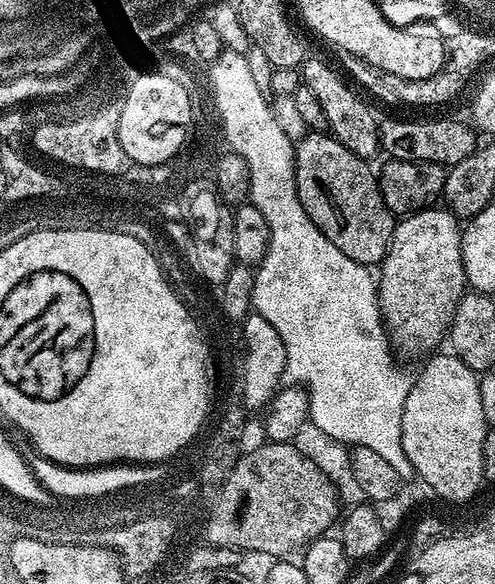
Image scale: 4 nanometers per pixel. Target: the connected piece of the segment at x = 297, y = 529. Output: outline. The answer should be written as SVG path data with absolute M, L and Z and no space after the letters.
M273 441L271 443L263 443L257 449L252 449L243 454L240 458L240 462L236 464L230 471L228 476L228 490L226 490L226 499L221 504L217 506L217 514L213 514L212 527L209 529L209 533L212 533L213 540L222 541L224 544L235 544L235 545L247 545L252 546L254 549L266 549L266 555L271 559L280 559L285 555L290 555L294 549L307 546L309 541L312 541L318 536L327 534L328 529L337 524L338 513L336 517L336 501L337 501L337 486L332 483L330 479L322 479L324 474L314 462L308 457L304 457L302 451L296 449L295 444L289 443L287 441Z

